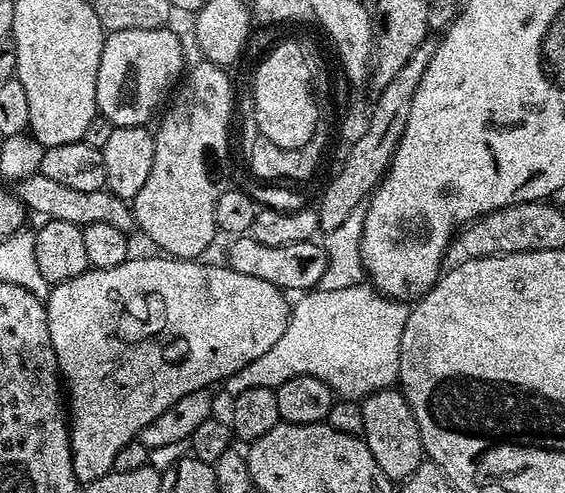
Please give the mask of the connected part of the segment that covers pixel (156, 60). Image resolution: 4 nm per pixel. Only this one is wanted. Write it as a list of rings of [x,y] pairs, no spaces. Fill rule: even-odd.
[[[168,26],[135,28],[105,35],[102,62],[98,62],[96,111],[105,116],[113,128],[139,128],[147,125],[152,111],[165,103],[166,97],[181,79],[186,68],[184,46],[181,37],[176,37],[170,29]]]

